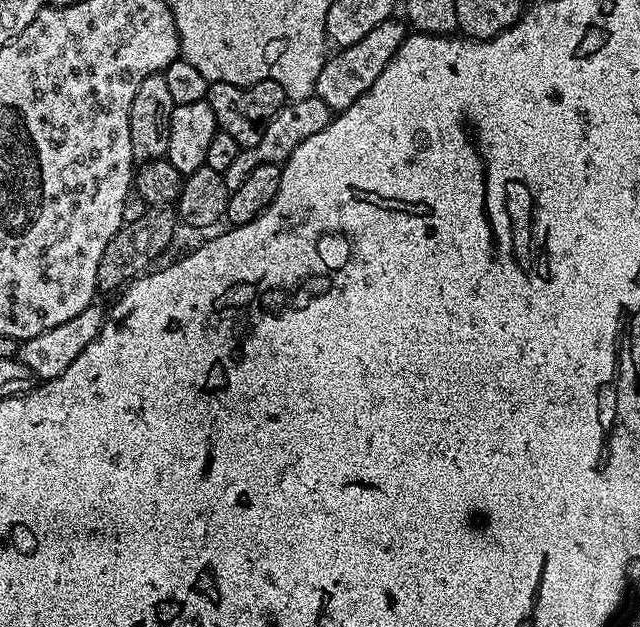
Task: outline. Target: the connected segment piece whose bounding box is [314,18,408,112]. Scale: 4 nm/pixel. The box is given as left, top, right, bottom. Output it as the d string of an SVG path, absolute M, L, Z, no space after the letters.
M389 18L370 30L365 38L353 46L339 49L335 54L325 59L322 70L315 80L315 95L326 102L328 108L334 112L341 112L349 108L362 94L372 88L379 74L385 69L390 58L397 52L398 46L408 35L403 21Z

